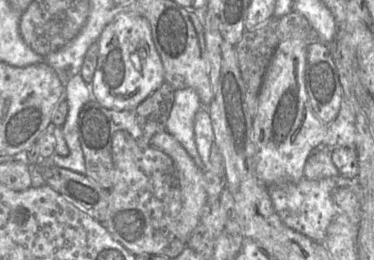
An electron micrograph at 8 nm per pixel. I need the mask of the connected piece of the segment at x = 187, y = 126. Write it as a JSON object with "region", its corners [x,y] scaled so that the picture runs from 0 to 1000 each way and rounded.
{"region":[[[511,338],[468,350],[465,396],[449,450],[441,504],[457,515],[497,573],[529,642],[543,646],[519,519],[519,462],[543,400]]]}

